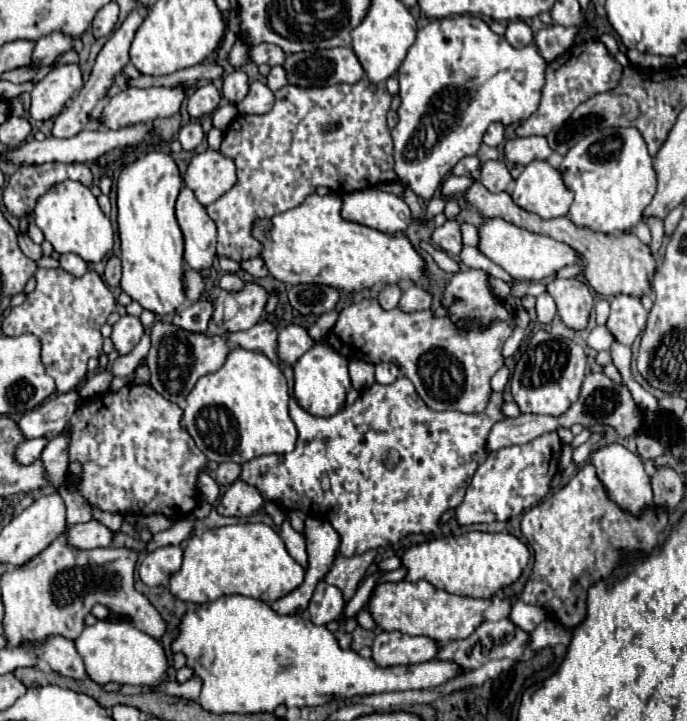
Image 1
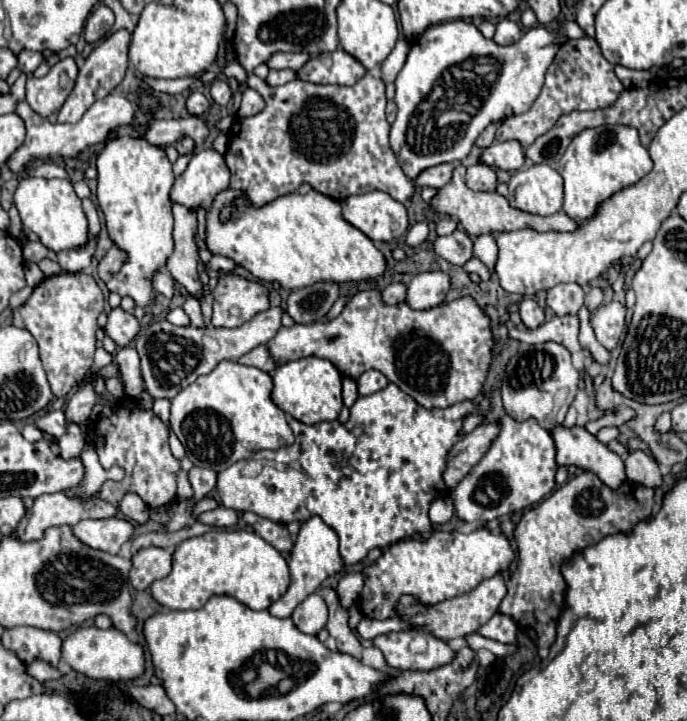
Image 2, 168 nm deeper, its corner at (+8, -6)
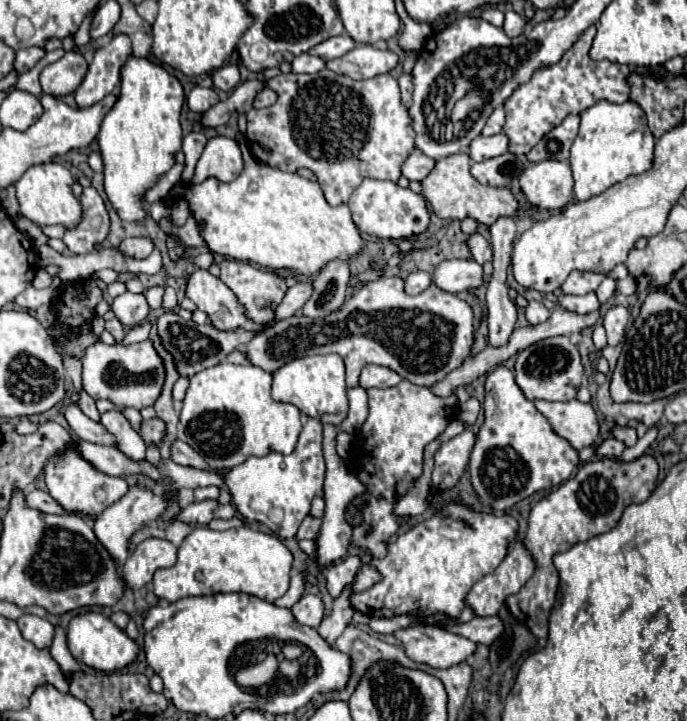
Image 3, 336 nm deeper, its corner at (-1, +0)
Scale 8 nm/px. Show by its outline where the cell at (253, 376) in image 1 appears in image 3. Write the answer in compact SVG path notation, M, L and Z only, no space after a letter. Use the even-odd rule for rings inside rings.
M221 362L189 380L189 388L181 408L181 430L185 442L211 464L213 470L241 464L249 456L265 456L267 452L291 454L301 432L301 412L293 404L275 402L269 396L271 372L255 364L235 366Z

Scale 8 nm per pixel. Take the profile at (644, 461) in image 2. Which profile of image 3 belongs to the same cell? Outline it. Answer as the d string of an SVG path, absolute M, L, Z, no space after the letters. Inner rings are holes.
M615 426L613 430L615 438L617 440L623 440L625 446L633 446L637 442L637 434L635 434L635 428L621 428L621 426Z

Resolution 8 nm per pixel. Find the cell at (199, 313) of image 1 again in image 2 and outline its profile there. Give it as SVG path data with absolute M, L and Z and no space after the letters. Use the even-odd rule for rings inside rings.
M182 308L170 310L170 312L166 314L166 320L172 322L172 324L176 324L176 326L188 326L188 324L190 324L190 320L188 320L188 316L186 316L186 312L184 312Z

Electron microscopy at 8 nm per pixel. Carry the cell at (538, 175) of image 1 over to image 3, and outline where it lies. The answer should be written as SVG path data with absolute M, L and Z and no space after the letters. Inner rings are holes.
M535 162L523 170L523 174L519 176L519 184L529 204L541 210L559 210L574 199L574 179L569 162Z

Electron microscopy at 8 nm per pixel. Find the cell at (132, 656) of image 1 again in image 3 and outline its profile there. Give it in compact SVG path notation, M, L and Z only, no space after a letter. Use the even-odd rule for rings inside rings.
M87 612L87 614L75 616L67 628L67 644L69 644L69 652L73 654L75 660L79 660L95 670L103 670L103 672L121 670L121 668L129 666L131 662L135 662L135 658L139 656L137 642L131 640L125 634L125 630L115 626L109 618L105 618L99 612Z

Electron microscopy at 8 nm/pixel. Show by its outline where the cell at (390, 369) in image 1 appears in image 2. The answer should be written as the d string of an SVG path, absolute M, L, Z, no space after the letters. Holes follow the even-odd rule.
M366 370L366 372L356 380L356 384L358 384L358 394L360 394L360 396L368 396L368 394L374 394L374 392L386 388L386 386L388 386L388 380L386 380L386 376L384 376L382 372L378 372L378 370Z

